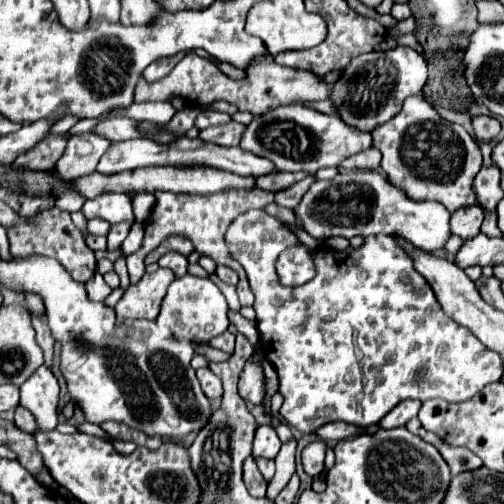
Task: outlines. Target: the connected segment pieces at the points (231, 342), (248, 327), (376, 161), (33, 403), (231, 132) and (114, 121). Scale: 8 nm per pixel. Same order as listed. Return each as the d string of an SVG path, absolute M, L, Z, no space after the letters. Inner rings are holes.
M227 330L227 332L223 332L221 336L215 336L211 342L209 342L213 348L217 348L217 350L223 350L223 352L233 352L233 348L235 348L235 336Z
M229 309L228 318L230 323L234 324L237 331L246 336L248 341L257 347L261 344L261 337L256 327L256 322L244 318L239 312L234 312Z
M369 148L365 152L359 152L347 160L341 162L341 168L345 170L379 170L381 154L375 148Z
M41 366L21 386L21 406L31 410L37 418L37 430L53 430L57 426L59 384L47 366Z
M231 120L223 126L213 126L213 128L205 128L201 130L199 138L203 138L205 142L213 142L219 146L239 146L239 138L243 136L245 126Z
M117 116L117 118L109 118L97 124L95 134L101 134L113 142L119 140L129 140L129 138L139 138L141 134L135 130L135 120L125 118L125 116Z

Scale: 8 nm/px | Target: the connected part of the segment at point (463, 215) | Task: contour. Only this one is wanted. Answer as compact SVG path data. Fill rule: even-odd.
M473 204L473 206L463 206L451 214L451 232L461 236L463 240L473 238L479 234L479 228L483 224L483 210Z

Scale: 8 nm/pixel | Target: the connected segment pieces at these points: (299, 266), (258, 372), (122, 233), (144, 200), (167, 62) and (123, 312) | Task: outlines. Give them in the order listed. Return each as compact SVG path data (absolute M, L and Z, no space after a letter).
M305 246L285 250L277 260L277 274L283 286L301 286L315 276L311 254Z
M255 353L247 360L239 378L239 394L253 404L261 404L263 400L263 368Z
M125 221L111 226L111 230L107 236L107 249L112 251L120 246L123 240L127 237L131 226L134 221Z
M135 194L133 196L133 210L135 210L135 216L139 222L145 222L149 218L153 206L155 206L153 194Z
M179 52L179 54L173 54L171 58L159 58L159 62L151 62L151 66L147 66L147 70L143 72L145 80L147 82L155 82L159 78L165 78L185 56L187 52Z
M159 268L153 274L143 274L143 278L137 284L131 284L125 290L123 298L117 302L115 306L117 320L119 322L123 318L155 320L165 290L173 280L175 280L175 272L169 268Z

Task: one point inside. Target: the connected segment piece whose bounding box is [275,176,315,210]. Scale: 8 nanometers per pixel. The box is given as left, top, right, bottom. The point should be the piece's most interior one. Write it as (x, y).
(291, 197)

